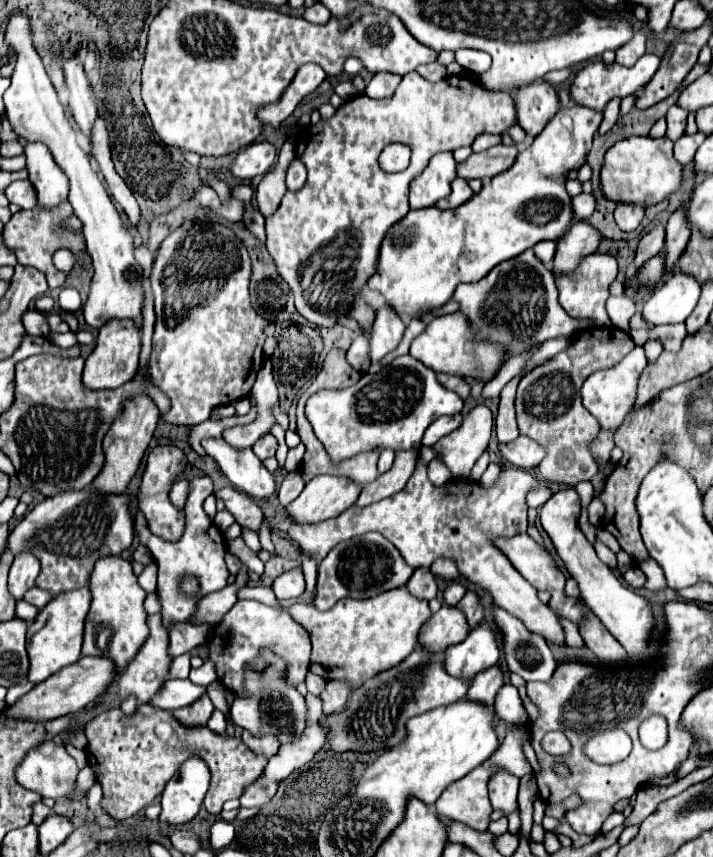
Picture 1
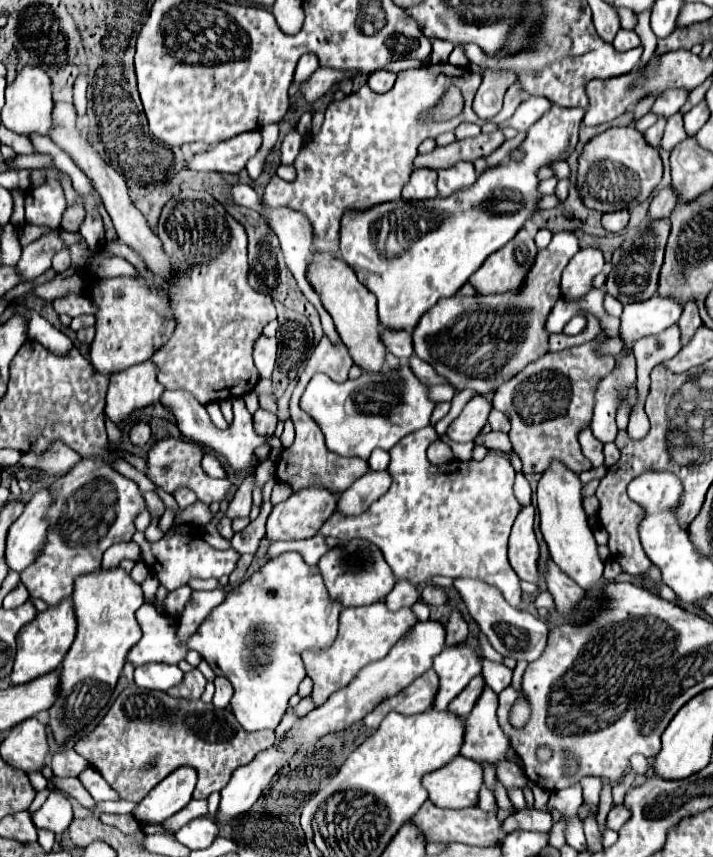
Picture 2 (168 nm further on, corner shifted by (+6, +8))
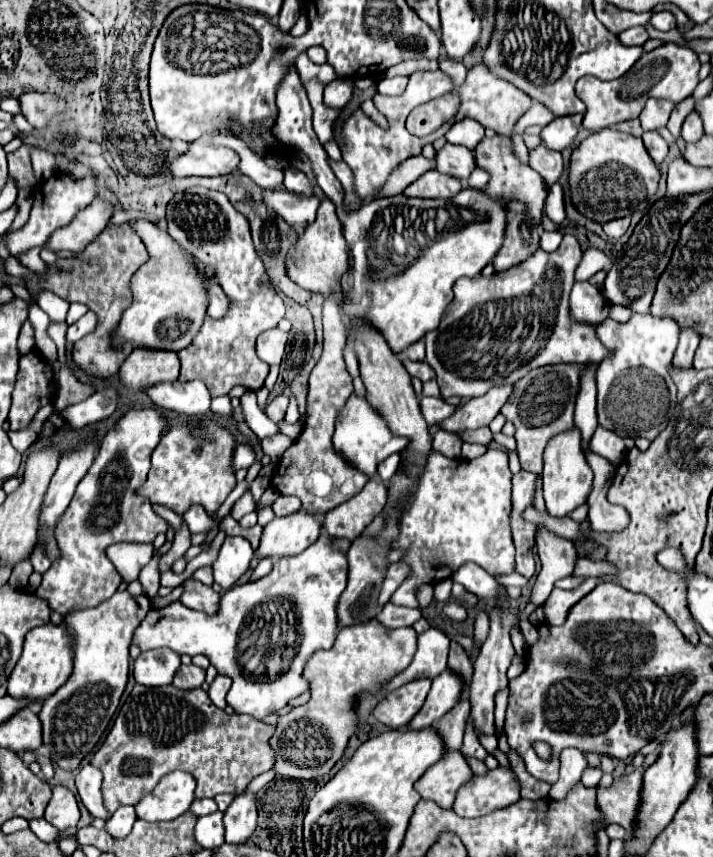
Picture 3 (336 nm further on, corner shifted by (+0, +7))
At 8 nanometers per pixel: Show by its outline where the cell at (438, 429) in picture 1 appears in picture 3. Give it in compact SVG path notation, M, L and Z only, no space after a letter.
M422 397L420 399L420 409L422 409L422 415L424 415L428 425L444 421L456 411L454 405L446 403L444 399L436 399L436 397Z

